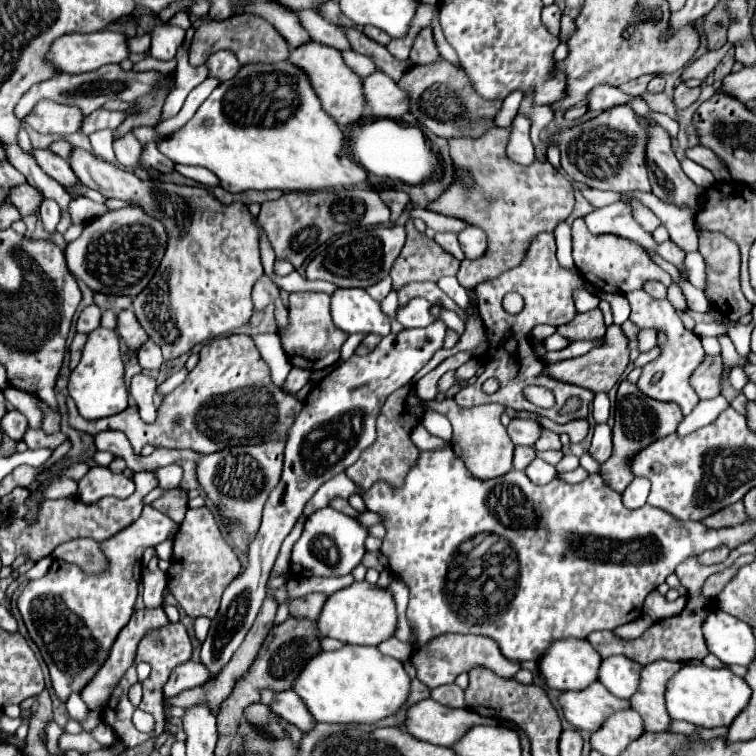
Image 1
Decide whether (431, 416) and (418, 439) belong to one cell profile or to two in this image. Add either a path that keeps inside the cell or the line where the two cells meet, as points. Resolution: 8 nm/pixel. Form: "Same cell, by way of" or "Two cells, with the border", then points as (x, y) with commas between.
Two cells, with the border (421, 424), (424, 425), (430, 435), (435, 435), (450, 443)

